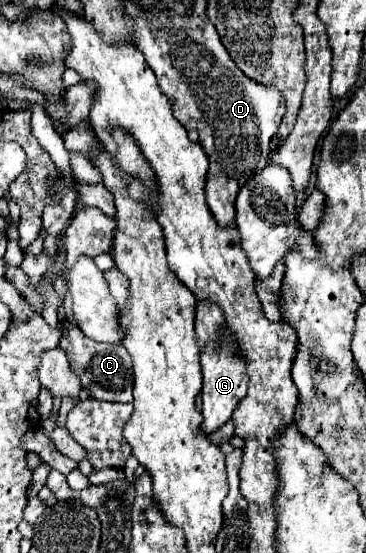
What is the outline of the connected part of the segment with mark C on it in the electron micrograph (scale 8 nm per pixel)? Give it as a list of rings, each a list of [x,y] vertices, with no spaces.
[[[76,326],[68,328],[70,334],[60,340],[60,348],[68,354],[72,372],[80,378],[82,388],[90,398],[110,400],[110,402],[132,402],[132,358],[122,344],[100,344],[84,336]]]

